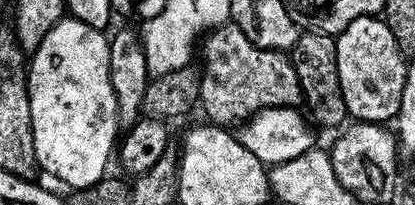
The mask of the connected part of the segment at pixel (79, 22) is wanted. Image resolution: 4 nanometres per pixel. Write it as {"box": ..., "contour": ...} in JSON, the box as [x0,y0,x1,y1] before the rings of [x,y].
{"box":[27,19,119,189],"contour":[[[60,19],[32,52],[27,67],[38,168],[62,179],[69,189],[90,187],[106,178],[105,166],[109,159],[111,163],[119,139],[117,98],[109,76],[109,39],[101,35],[82,19]]]}

